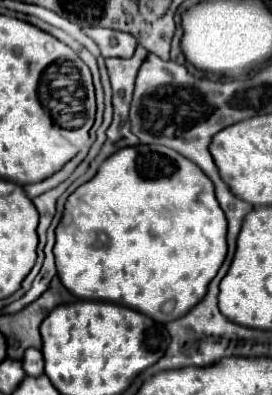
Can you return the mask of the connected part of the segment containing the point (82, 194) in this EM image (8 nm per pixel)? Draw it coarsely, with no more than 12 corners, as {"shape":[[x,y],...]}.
{"shape":[[138,144],[66,200],[80,300],[182,318],[226,258],[212,180]]}

